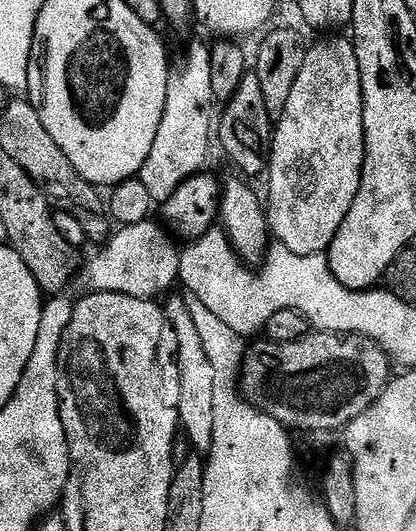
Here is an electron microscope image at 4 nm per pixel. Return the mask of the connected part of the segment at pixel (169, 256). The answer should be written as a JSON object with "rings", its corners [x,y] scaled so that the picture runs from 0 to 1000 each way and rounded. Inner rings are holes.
{"rings":[[[370,414],[279,433],[255,461],[216,493],[200,520],[216,550],[284,550],[327,563],[373,563],[433,527],[435,473],[389,422]],[[284,435],[284,437],[281,437]]]}

